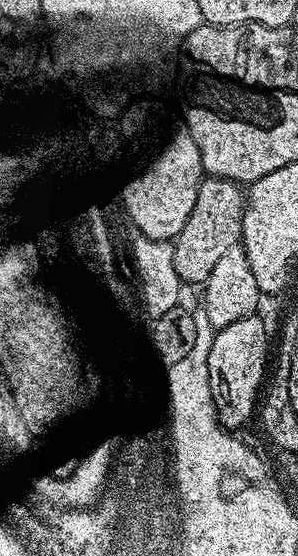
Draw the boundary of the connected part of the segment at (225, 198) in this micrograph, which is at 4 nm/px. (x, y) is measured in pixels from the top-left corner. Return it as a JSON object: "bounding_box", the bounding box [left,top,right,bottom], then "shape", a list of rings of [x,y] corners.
{"bounding_box":[175,177,247,283],"shape":[[[204,177],[199,183],[199,199],[180,232],[175,246],[175,263],[184,283],[206,283],[207,277],[217,268],[225,252],[236,249],[243,237],[243,217],[247,211],[244,187],[224,178]]]}

